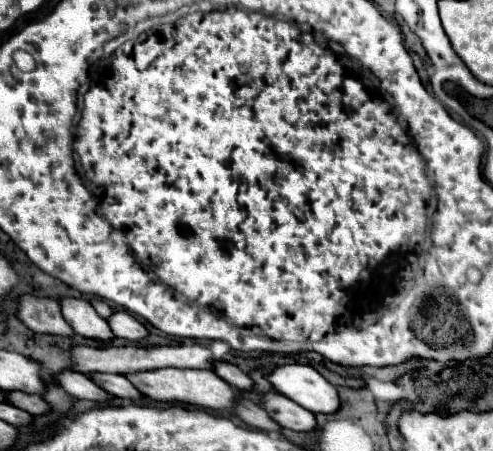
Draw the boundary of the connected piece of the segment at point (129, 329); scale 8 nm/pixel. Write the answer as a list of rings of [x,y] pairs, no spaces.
[[[115,311],[113,317],[109,319],[109,325],[111,325],[115,337],[121,337],[121,339],[127,339],[127,341],[141,341],[149,335],[145,325],[139,323],[127,311]]]

